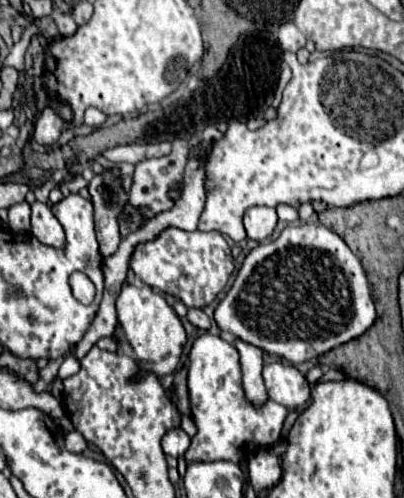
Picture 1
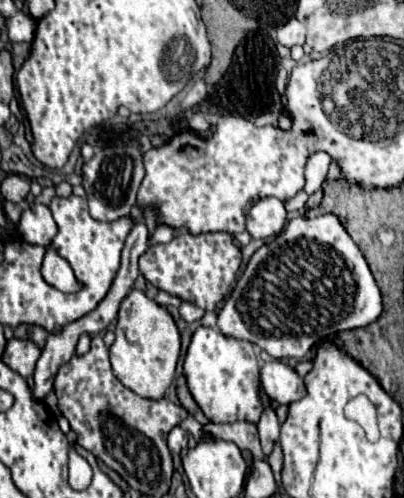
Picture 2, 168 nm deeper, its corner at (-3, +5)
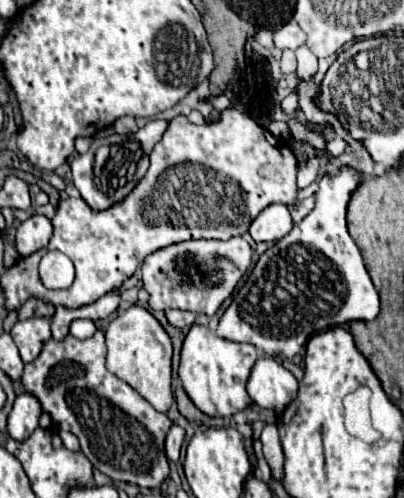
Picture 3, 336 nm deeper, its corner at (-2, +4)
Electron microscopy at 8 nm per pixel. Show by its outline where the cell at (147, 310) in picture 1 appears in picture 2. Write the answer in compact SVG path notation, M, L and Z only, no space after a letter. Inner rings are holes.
M133 288L119 306L115 342L109 348L111 366L123 386L143 398L161 398L175 378L175 366L181 350L181 336L169 310L149 298L143 290Z

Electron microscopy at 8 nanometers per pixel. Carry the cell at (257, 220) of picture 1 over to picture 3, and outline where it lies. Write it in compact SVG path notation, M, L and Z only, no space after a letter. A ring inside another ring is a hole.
M268 205L250 225L250 235L256 243L260 241L278 241L292 229L292 217L286 205Z

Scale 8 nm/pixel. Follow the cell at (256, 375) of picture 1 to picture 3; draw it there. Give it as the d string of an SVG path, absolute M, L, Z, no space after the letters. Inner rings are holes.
M266 425L260 441L264 445L264 457L266 457L266 463L270 465L272 477L276 481L282 481L284 479L284 451L282 451L282 443L278 437L278 427Z

